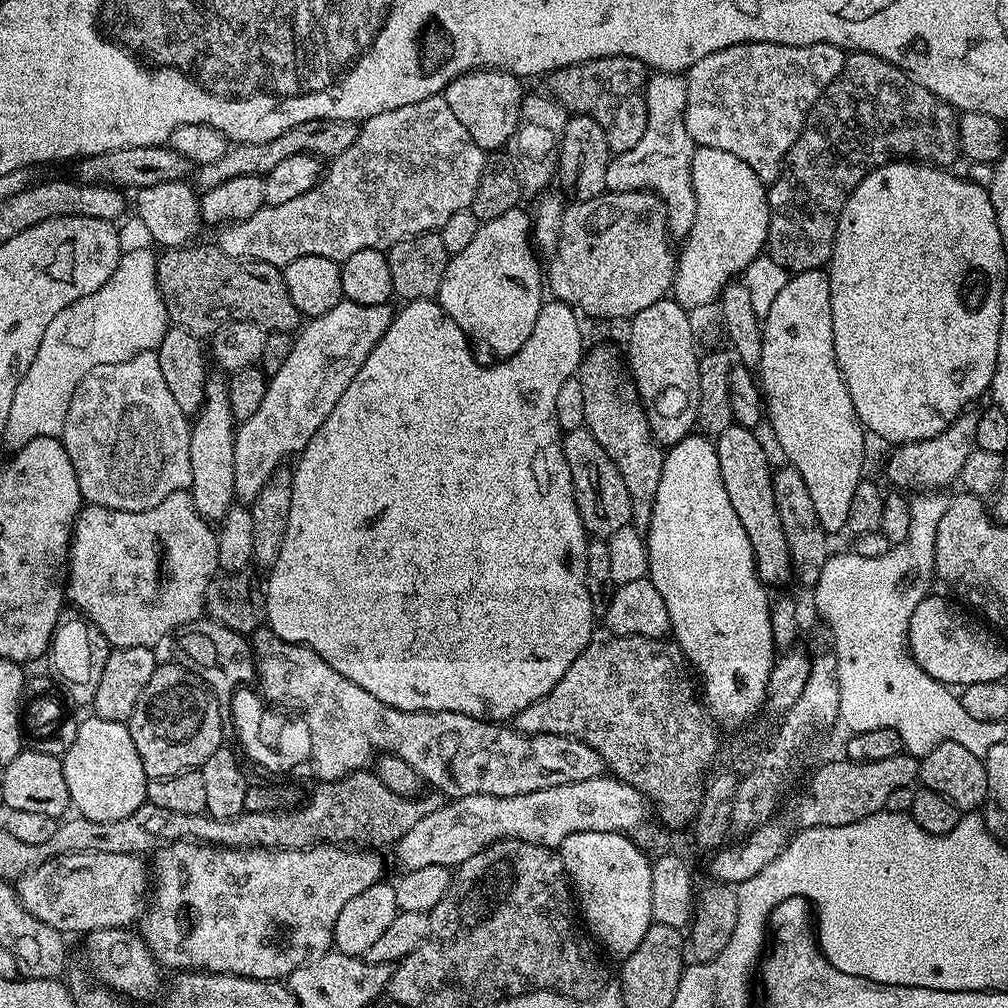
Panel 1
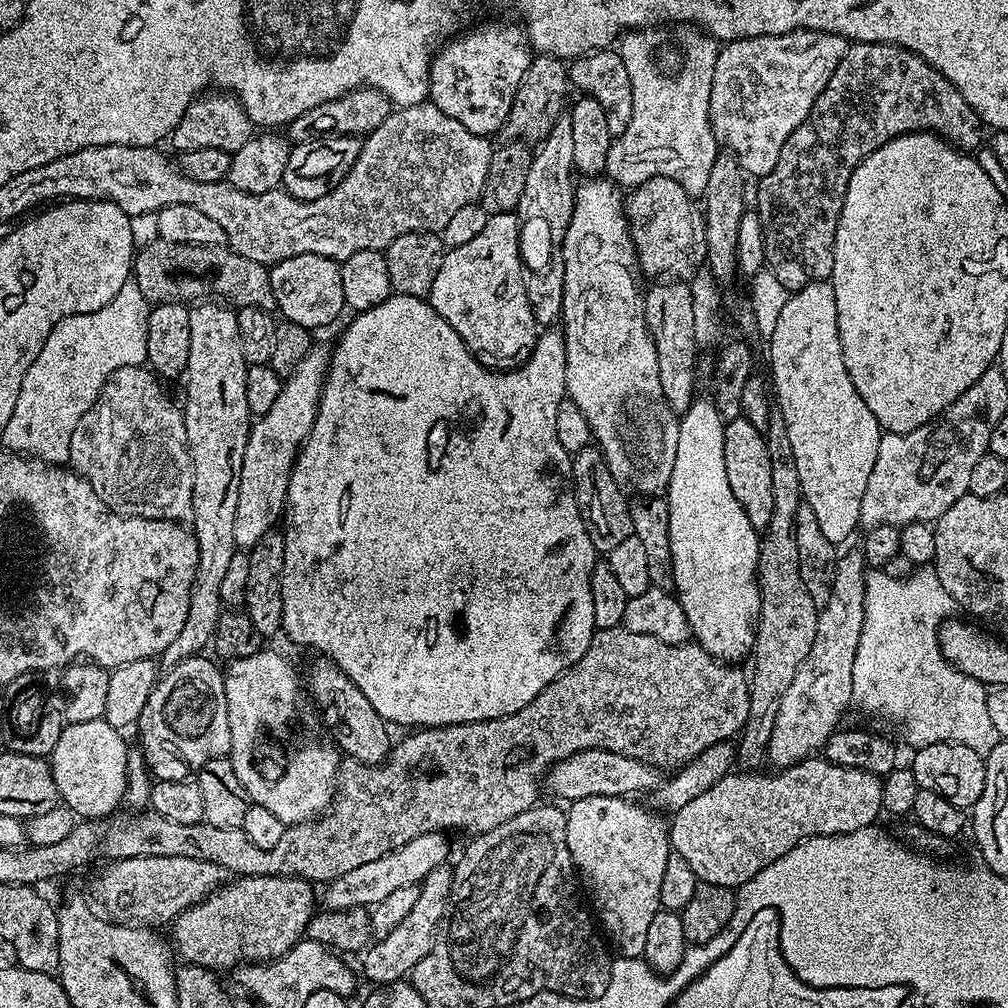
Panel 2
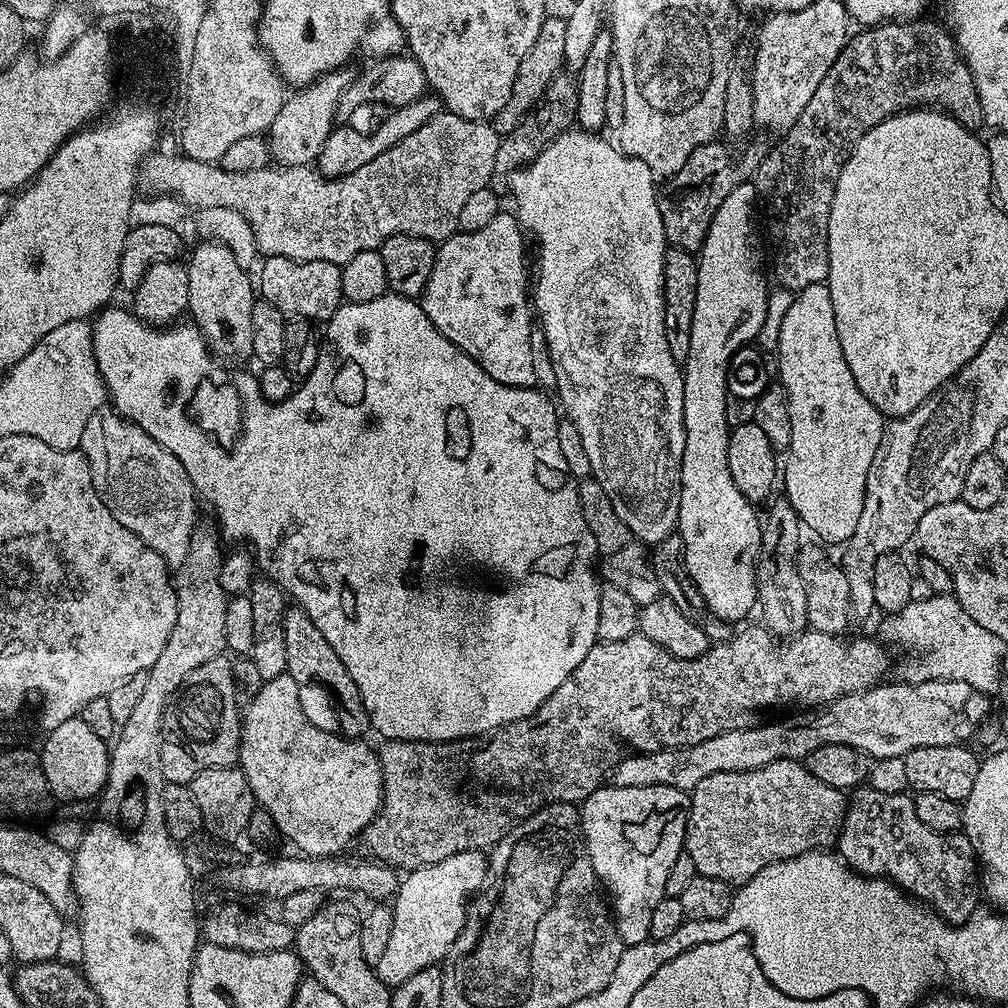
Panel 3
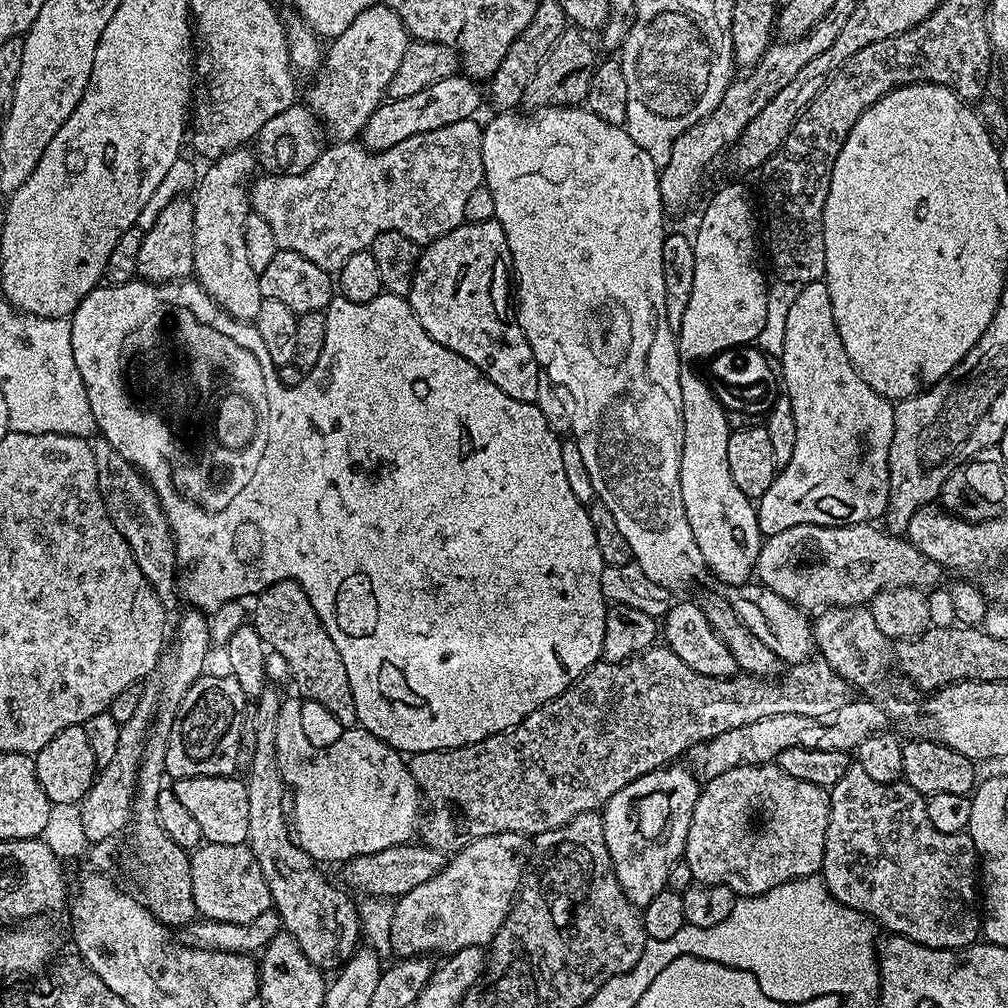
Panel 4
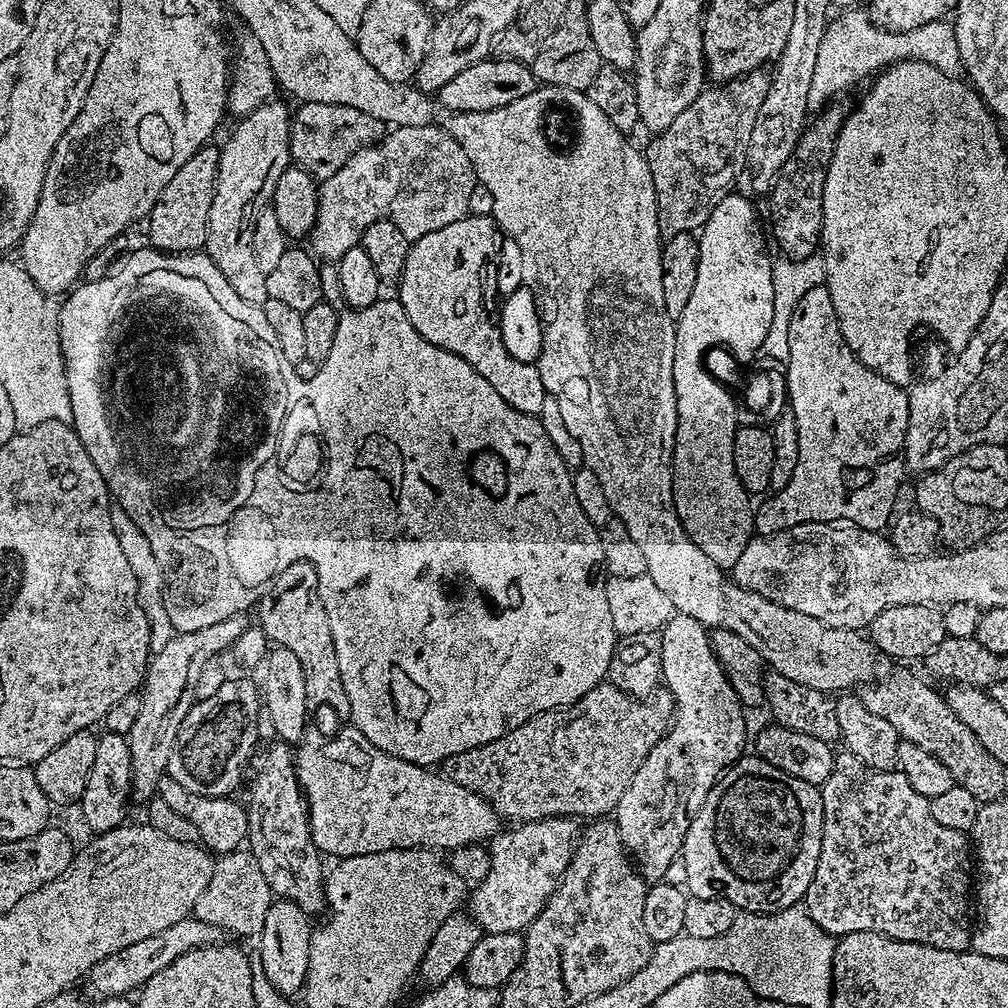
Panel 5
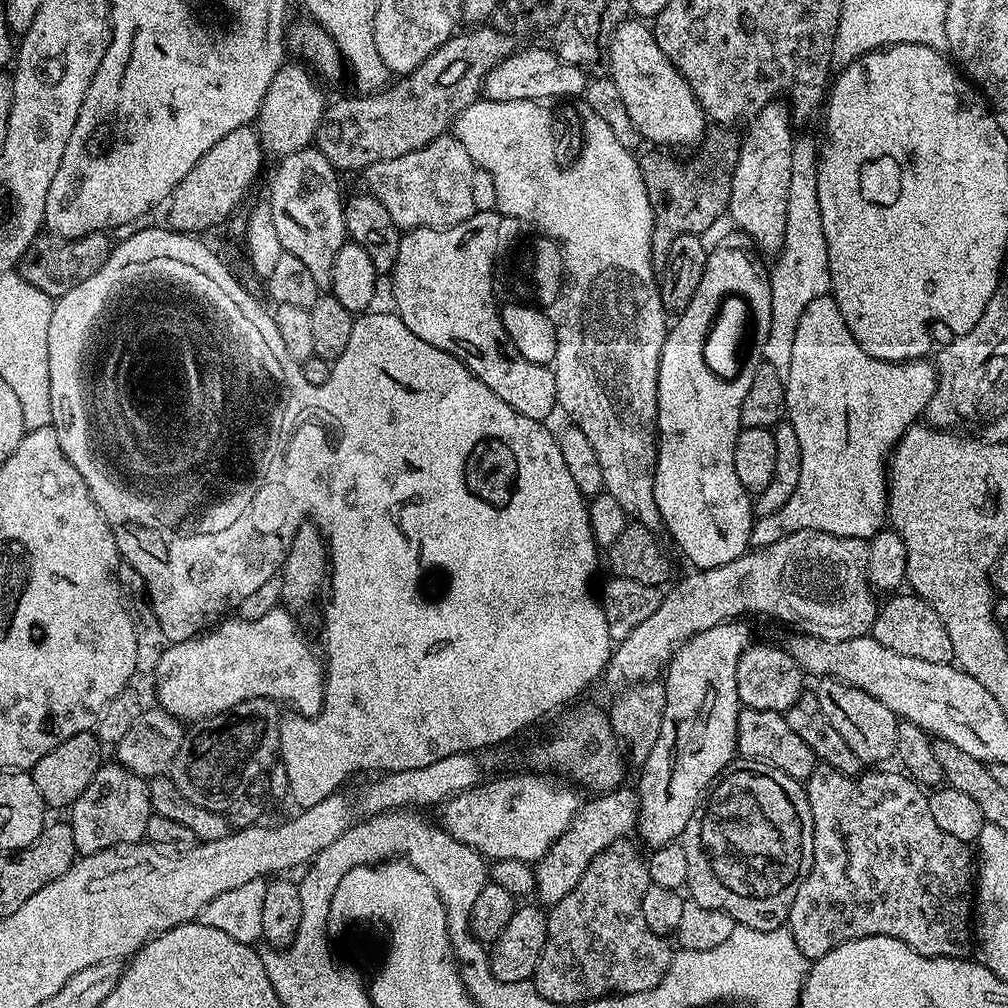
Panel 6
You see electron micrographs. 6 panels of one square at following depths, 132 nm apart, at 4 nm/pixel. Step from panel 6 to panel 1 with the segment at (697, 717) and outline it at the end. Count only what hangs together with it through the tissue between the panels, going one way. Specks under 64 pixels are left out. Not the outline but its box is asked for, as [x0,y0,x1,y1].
[558,830,654,958]

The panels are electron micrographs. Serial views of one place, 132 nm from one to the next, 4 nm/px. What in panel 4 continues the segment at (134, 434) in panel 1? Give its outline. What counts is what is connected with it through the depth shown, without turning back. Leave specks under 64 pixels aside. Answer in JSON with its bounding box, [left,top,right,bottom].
[91,438,178,610]

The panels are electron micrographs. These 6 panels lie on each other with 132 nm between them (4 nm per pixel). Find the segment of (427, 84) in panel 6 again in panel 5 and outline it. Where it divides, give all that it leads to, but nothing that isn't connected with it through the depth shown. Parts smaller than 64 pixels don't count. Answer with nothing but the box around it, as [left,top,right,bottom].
[288,102,386,182]

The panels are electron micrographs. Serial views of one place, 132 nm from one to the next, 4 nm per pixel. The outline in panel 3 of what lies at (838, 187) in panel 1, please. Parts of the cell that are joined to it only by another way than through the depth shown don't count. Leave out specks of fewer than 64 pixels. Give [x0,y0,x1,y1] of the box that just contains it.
[754,18,985,293]

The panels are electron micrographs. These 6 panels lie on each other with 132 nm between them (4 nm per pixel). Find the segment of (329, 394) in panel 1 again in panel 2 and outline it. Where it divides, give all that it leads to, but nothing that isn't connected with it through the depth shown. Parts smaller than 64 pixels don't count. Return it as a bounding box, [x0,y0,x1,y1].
[234,343,331,552]

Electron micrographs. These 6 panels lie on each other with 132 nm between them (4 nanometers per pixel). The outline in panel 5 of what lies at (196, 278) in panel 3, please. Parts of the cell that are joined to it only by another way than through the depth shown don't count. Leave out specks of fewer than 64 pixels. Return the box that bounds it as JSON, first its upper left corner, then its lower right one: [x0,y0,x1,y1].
[203,98,292,306]

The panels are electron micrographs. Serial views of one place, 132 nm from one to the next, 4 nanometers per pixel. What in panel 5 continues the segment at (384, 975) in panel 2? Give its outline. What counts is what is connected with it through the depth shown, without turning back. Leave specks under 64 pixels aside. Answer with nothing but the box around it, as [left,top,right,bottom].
[470,816,578,934]

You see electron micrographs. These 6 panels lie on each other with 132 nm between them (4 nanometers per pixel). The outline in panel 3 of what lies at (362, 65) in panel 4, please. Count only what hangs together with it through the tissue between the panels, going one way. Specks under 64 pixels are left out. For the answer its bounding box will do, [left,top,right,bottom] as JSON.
[266,66,354,167]

